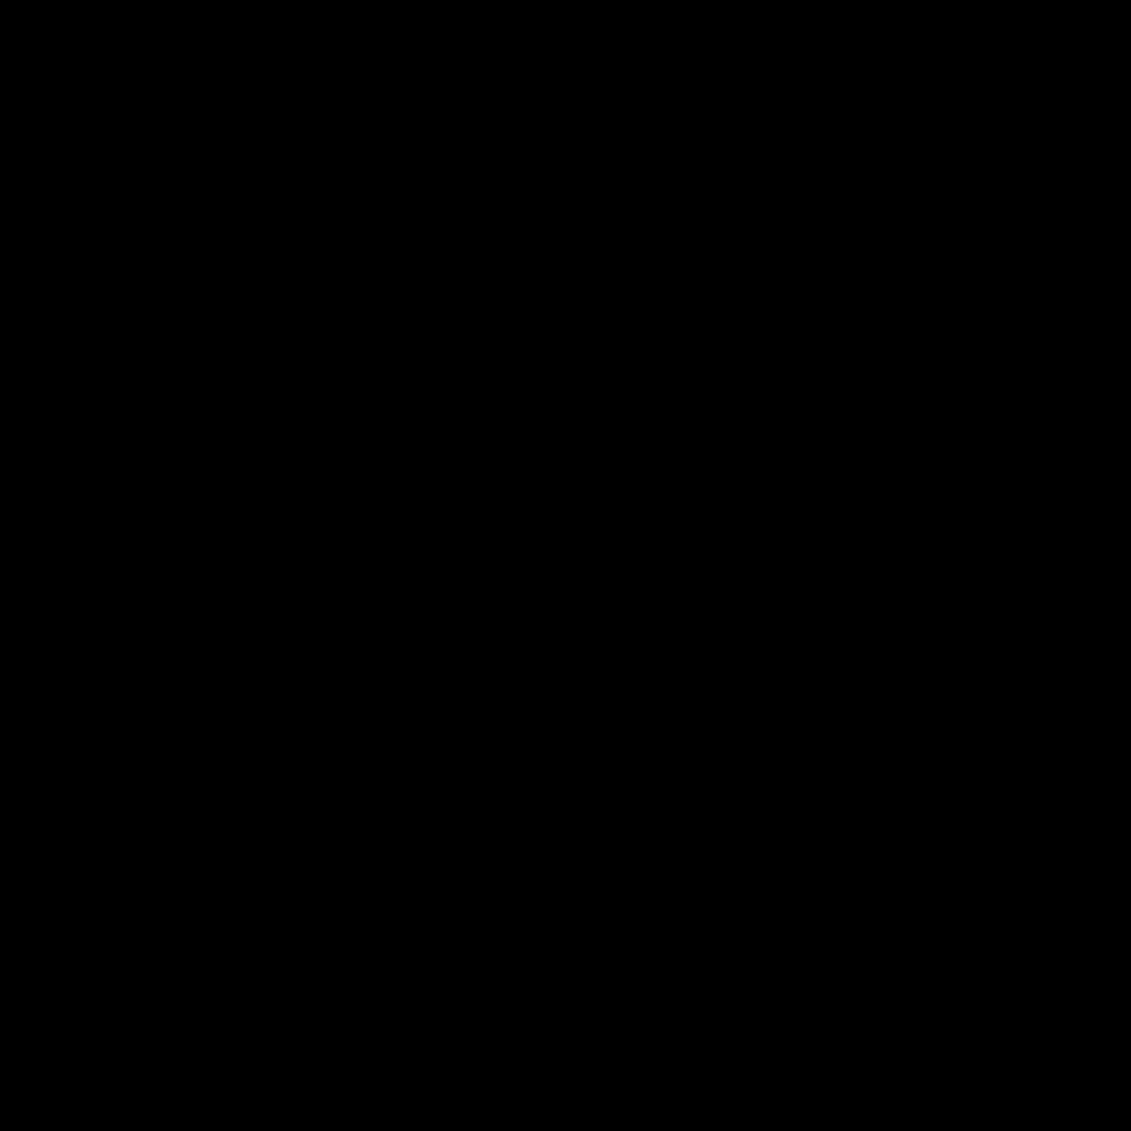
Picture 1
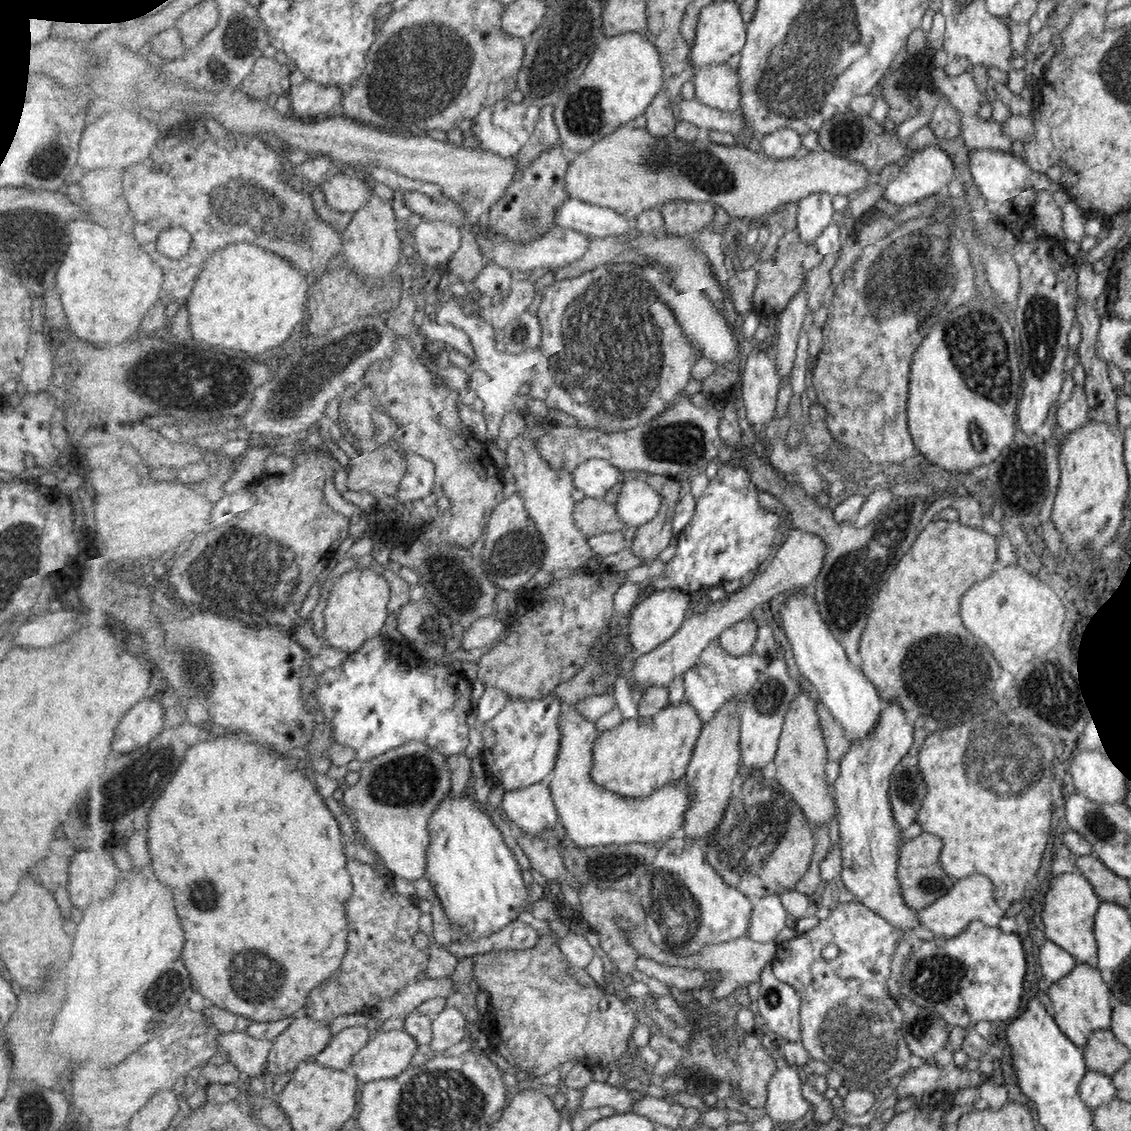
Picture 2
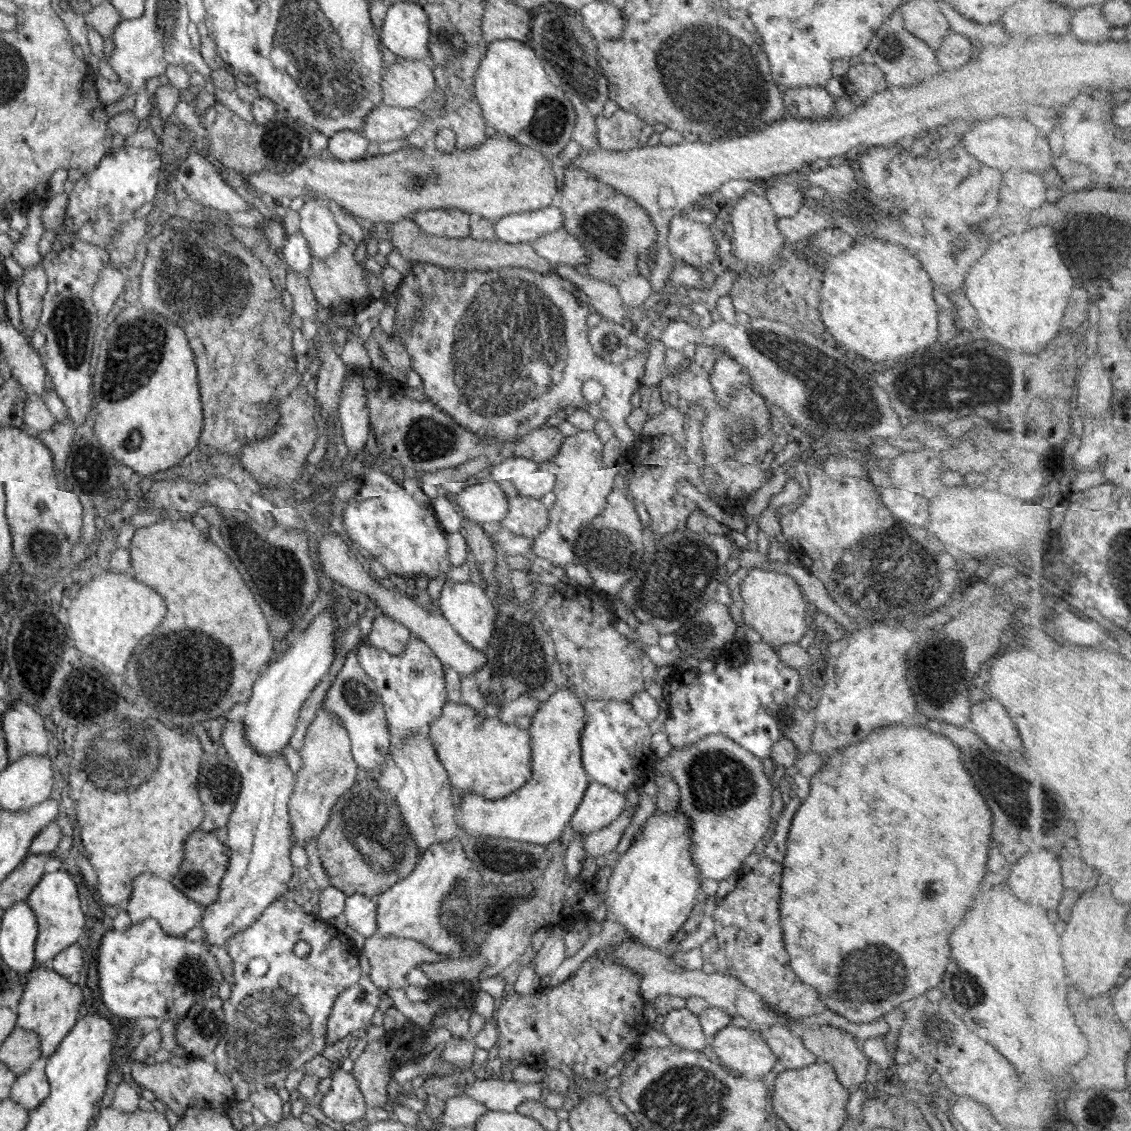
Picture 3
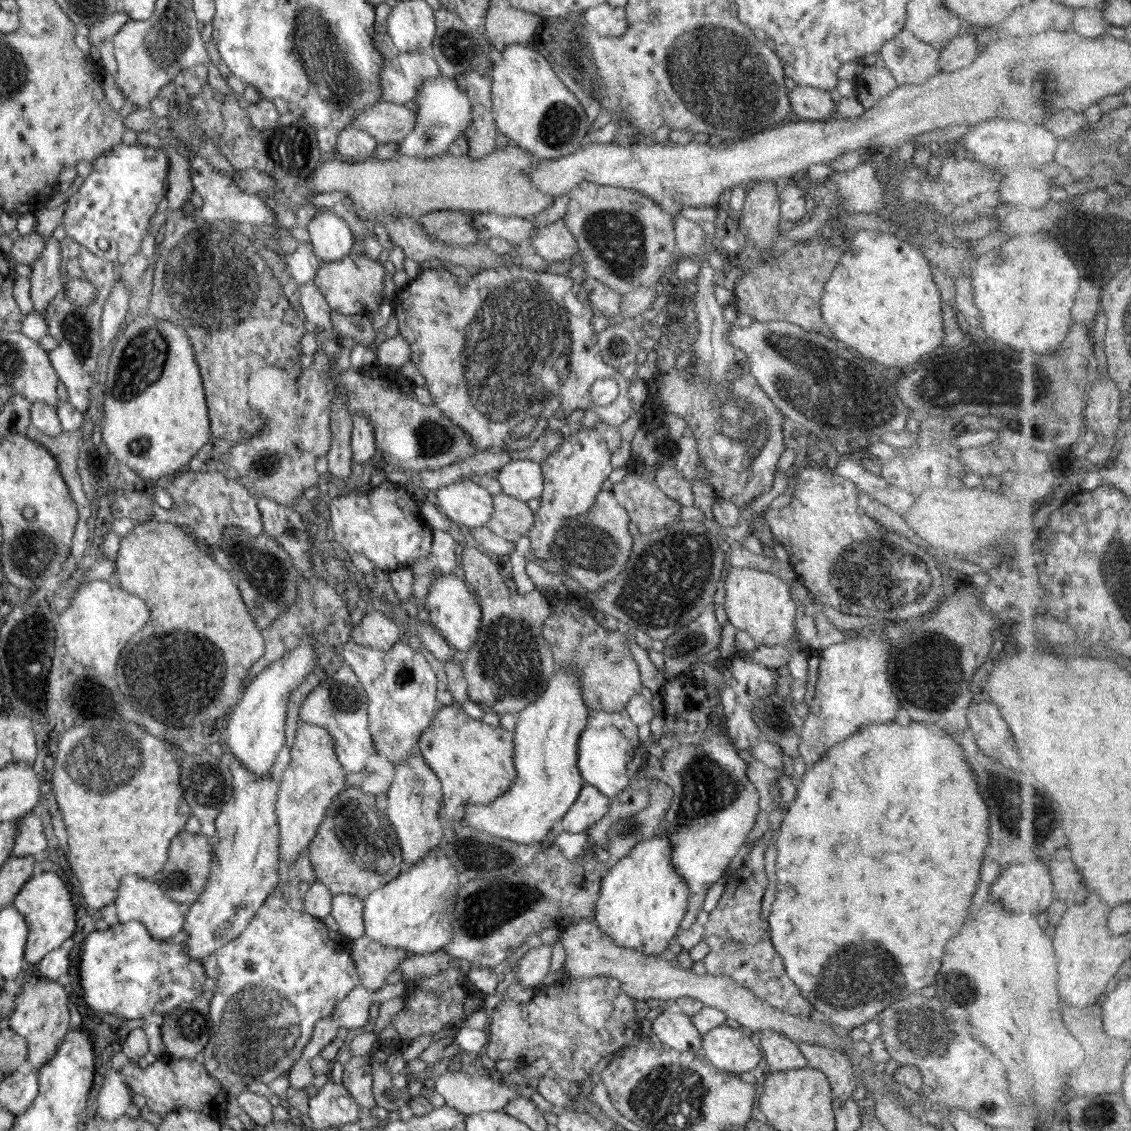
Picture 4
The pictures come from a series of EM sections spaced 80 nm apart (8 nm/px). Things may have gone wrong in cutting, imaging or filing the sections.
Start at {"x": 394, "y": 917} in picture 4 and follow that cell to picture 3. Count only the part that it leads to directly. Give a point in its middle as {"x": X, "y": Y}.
{"x": 435, "y": 905}

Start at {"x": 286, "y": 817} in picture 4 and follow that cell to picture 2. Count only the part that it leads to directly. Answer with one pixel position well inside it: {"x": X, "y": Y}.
{"x": 801, "y": 756}

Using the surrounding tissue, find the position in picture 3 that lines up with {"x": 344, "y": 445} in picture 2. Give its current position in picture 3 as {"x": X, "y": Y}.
{"x": 785, "y": 448}

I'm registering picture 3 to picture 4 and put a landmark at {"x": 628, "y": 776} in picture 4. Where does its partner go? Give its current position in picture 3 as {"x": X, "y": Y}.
{"x": 637, "y": 776}

